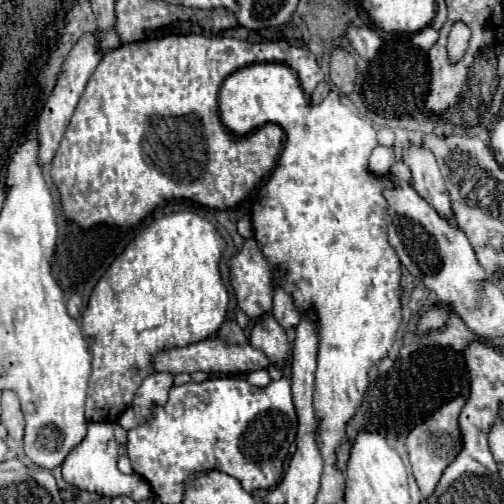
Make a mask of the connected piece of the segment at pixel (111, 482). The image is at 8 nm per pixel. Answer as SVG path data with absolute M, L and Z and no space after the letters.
M89 423L85 439L77 447L73 447L73 451L61 463L61 473L69 485L89 493L99 493L105 497L127 495L133 501L143 501L151 495L151 487L145 479L141 479L141 475L135 475L135 473L123 475L117 469L117 441L113 437L111 423Z

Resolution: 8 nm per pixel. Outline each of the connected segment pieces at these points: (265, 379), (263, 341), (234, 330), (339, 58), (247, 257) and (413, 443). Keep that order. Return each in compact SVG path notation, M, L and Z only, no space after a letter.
M261 369L261 371L249 373L249 375L247 375L247 381L249 381L251 385L255 385L255 387L265 387L265 385L271 383L271 377L269 377L269 373L267 373L265 369Z
M265 315L265 319L257 319L253 329L251 329L251 337L249 343L255 349L261 349L275 367L283 367L285 365L285 355L287 355L287 335L283 331L283 327L273 319L273 315Z
M225 321L217 333L219 339L227 341L227 343L245 343L245 335L241 331L241 327L235 323L235 321Z
M335 49L331 55L331 81L339 87L341 93L349 95L353 91L355 79L355 59L345 49Z
M245 239L241 251L229 259L229 279L239 307L251 319L271 311L271 273L255 239Z
M457 397L449 403L445 403L425 423L417 425L407 437L405 445L407 445L413 477L415 477L417 485L419 485L419 491L425 499L435 491L435 485L437 485L443 469L457 457L457 453L463 447L463 437L461 437L461 431L459 431L459 425L457 425L457 419L459 419L459 413L461 413L463 405L465 405L463 397Z

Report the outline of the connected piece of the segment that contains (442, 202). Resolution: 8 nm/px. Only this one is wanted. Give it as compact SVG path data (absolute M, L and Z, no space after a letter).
M411 145L405 155L403 161L409 165L411 173L413 173L413 187L415 191L447 221L451 221L453 217L453 209L451 209L451 201L449 201L449 193L445 189L445 181L443 175L437 167L437 161L433 157L433 153L425 147L417 147Z

